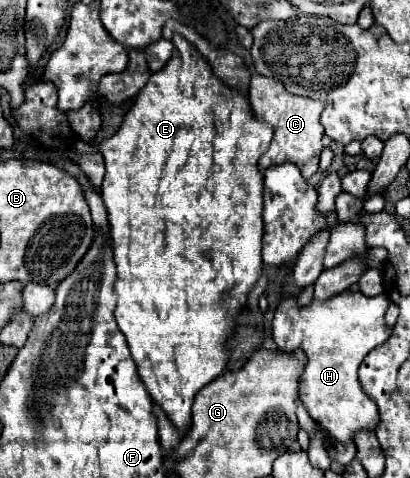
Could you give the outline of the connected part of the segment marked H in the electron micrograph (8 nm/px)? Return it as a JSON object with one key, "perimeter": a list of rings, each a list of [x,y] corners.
{"perimeter":[[[345,291],[327,301],[313,301],[309,307],[299,307],[287,297],[275,310],[271,335],[281,351],[301,349],[307,357],[299,379],[299,397],[309,415],[325,427],[325,431],[345,443],[359,429],[373,431],[379,423],[377,405],[365,395],[359,385],[357,369],[365,355],[389,339],[391,329],[385,325],[389,299],[385,295],[367,297],[361,291]]]}

